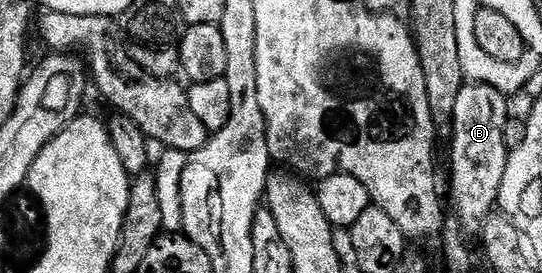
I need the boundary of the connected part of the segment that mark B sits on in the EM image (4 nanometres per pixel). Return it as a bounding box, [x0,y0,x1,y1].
[450,82,508,227]

